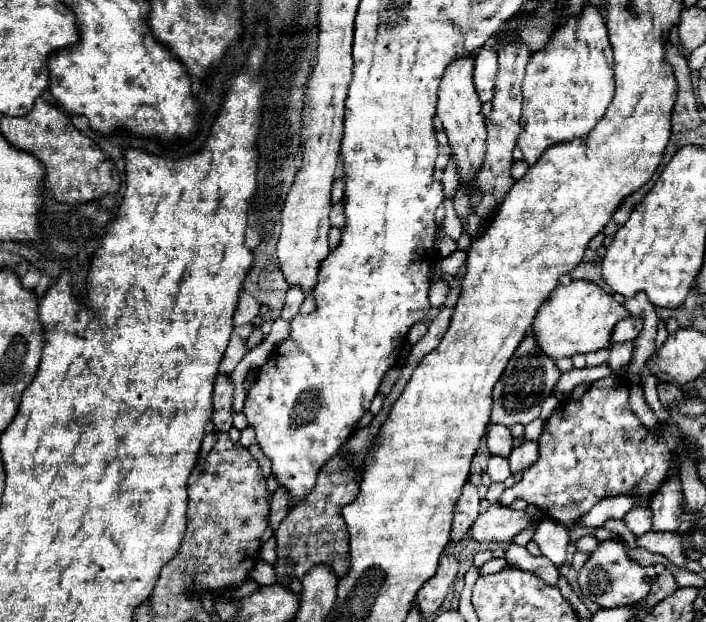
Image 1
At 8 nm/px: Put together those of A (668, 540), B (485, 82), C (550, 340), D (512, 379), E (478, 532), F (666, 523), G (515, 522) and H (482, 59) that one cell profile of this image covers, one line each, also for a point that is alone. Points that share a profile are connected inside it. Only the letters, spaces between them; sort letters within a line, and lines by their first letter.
A
B H
C
D
E G
F

